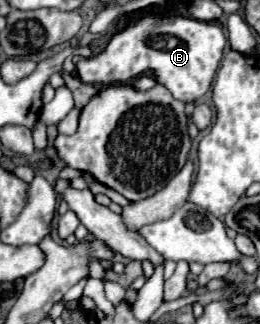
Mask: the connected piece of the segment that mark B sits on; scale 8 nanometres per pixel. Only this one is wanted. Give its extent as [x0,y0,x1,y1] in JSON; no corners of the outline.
[77,16,227,102]

